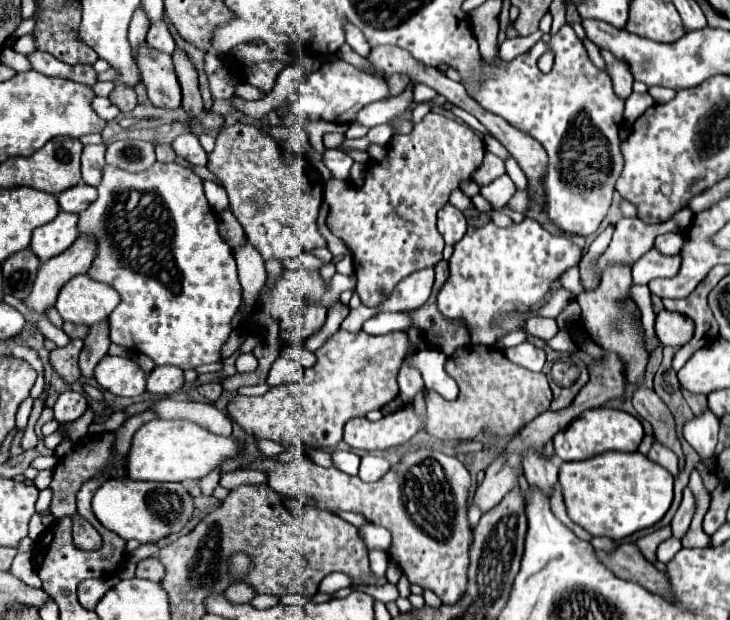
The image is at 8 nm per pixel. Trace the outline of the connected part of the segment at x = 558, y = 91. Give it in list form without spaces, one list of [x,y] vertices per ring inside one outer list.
[[[568,24],[562,26],[558,34],[552,36],[550,46],[556,58],[548,74],[542,74],[540,70],[536,70],[536,60],[540,56],[540,42],[536,42],[528,52],[516,56],[510,62],[504,62],[504,60],[488,62],[482,58],[482,72],[484,72],[482,86],[476,92],[468,92],[468,94],[482,108],[506,118],[512,126],[528,132],[546,148],[550,158],[548,174],[546,174],[548,214],[562,230],[578,236],[590,236],[592,232],[596,232],[596,228],[600,226],[600,222],[604,220],[610,208],[614,184],[624,166],[622,152],[620,152],[620,138],[618,138],[618,130],[622,126],[624,100],[616,100],[610,76],[588,60],[582,40],[572,32]]]

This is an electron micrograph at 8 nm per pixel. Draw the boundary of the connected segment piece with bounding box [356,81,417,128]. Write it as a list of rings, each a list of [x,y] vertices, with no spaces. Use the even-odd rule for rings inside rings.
[[[411,81],[404,92],[400,96],[396,96],[396,98],[388,98],[388,100],[364,106],[358,112],[356,122],[362,124],[362,126],[368,126],[368,128],[392,122],[392,116],[400,116],[400,112],[404,112],[404,108],[410,106],[413,99],[413,88],[416,84],[416,81]]]

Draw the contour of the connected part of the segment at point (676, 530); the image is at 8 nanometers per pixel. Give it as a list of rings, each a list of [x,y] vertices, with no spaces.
[[[690,488],[684,490],[684,498],[682,498],[682,504],[676,512],[676,516],[672,518],[672,536],[674,538],[682,538],[690,526],[690,520],[692,520],[692,514],[694,514],[694,496],[690,492]]]

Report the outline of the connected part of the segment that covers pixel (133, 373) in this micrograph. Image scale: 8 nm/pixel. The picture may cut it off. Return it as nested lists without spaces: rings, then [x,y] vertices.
[[[104,356],[94,368],[96,382],[116,396],[140,396],[146,392],[146,374],[130,358]]]

